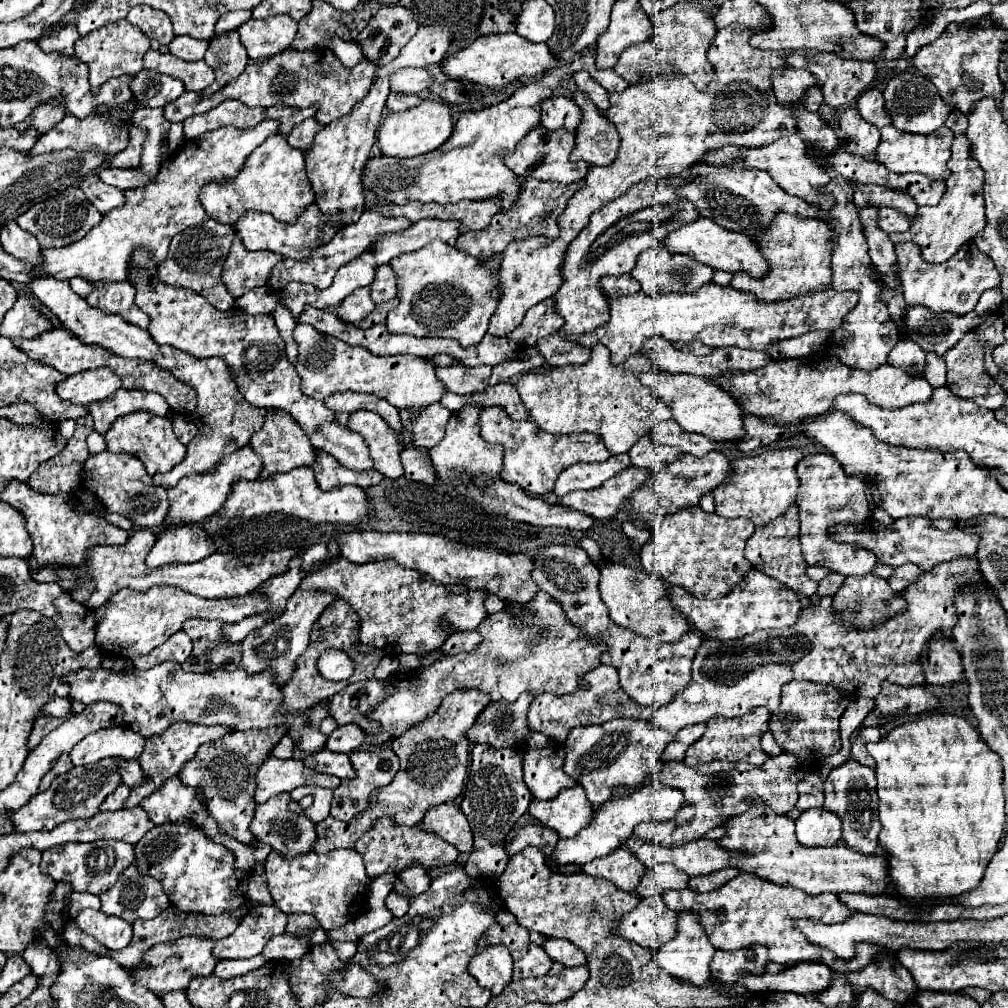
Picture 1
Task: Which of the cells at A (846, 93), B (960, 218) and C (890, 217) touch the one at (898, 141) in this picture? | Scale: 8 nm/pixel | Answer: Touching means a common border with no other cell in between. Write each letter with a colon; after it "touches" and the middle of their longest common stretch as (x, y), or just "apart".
A: apart
B: touches (950, 152)
C: apart

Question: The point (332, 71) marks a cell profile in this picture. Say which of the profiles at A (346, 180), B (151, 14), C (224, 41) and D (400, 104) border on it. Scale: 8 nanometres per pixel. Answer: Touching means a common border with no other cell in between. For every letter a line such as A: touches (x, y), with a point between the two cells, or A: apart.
A: touches (357, 102)
B: apart
C: touches (227, 82)
D: apart

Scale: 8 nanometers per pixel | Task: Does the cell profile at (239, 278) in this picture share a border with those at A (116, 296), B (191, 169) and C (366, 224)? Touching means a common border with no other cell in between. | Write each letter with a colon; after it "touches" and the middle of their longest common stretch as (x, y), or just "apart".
A: apart
B: apart
C: touches (271, 270)

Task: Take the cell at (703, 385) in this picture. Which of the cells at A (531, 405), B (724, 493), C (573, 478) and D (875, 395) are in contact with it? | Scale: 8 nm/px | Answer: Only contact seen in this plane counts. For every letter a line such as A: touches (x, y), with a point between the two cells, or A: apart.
A: touches (655, 390)
B: apart
C: apart
D: touches (729, 393)

